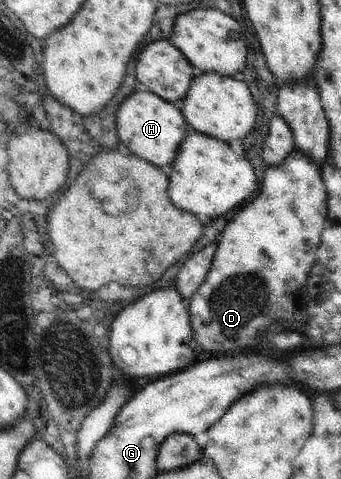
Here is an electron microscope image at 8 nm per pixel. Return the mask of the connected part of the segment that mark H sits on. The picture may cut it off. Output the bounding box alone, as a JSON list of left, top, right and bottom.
[117,89,191,170]

